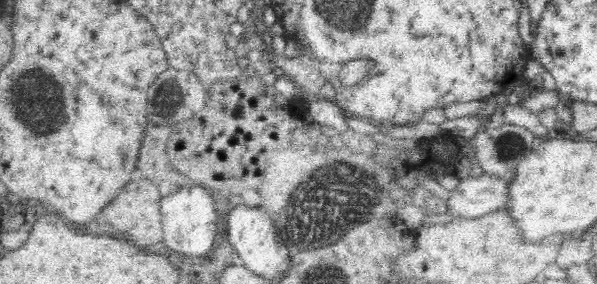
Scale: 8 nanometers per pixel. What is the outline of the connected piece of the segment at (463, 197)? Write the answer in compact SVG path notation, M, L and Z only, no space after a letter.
M477 172L461 180L457 188L448 193L448 207L458 217L478 217L484 211L496 211L508 201L510 181L498 176Z

